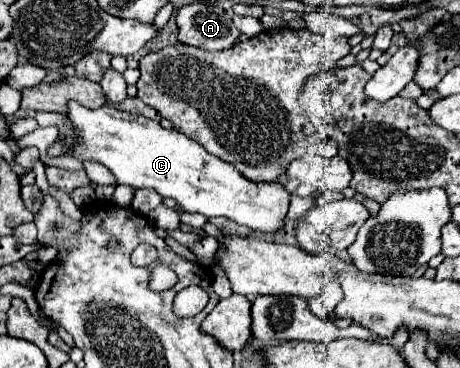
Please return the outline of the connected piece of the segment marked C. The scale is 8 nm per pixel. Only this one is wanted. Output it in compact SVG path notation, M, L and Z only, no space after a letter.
M71 101L67 117L75 123L81 139L79 145L69 143L73 157L79 161L89 159L103 163L117 177L117 183L135 189L151 187L161 197L175 199L187 213L225 217L267 237L273 237L285 229L291 193L279 181L249 181L235 167L207 153L193 139L187 139L187 135L175 129L163 129L151 119L117 111L115 107L87 109Z

